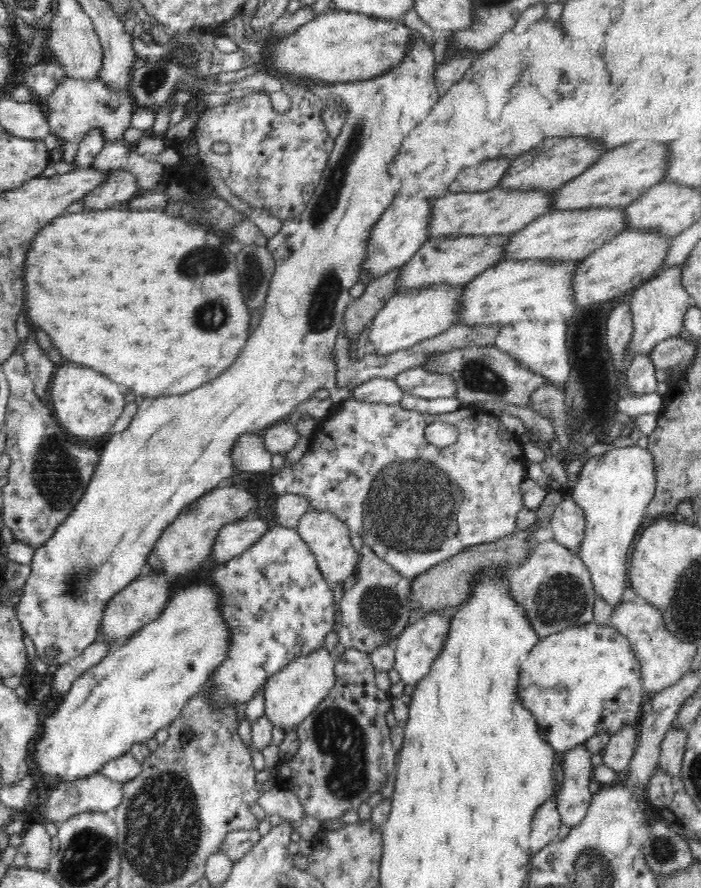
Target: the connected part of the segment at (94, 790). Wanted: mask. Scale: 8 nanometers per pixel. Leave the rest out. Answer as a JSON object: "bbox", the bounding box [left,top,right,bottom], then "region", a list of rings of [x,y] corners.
{"bbox":[43,772,123,824],"region":[[[101,772],[78,781],[61,782],[47,797],[43,824],[68,820],[78,813],[98,811],[108,813],[122,802],[123,783],[108,778]]]}

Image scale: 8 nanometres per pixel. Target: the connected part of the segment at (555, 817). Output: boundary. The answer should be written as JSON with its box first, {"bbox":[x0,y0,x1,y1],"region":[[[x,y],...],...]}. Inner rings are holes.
{"bbox":[529,799,561,854],"region":[[[548,799],[537,807],[531,824],[529,850],[532,854],[542,850],[548,843],[556,840],[561,825],[561,816],[556,801]]]}

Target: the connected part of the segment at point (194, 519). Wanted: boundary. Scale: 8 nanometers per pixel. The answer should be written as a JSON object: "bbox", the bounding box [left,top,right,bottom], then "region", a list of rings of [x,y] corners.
{"bbox":[147,484,260,578],"region":[[[223,484],[208,491],[181,512],[161,533],[147,558],[147,570],[163,572],[168,578],[190,574],[196,564],[204,564],[206,558],[211,558],[219,530],[231,522],[240,521],[247,512],[257,506],[260,506],[260,502],[256,500],[256,493],[244,490],[244,486]]]}

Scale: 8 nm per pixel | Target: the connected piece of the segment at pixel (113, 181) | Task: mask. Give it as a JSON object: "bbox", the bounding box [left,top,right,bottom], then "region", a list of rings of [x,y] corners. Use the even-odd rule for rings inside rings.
{"bbox":[84,169,139,210],"region":[[[116,169],[108,177],[108,182],[84,197],[84,208],[106,210],[117,208],[121,202],[127,202],[138,192],[139,179],[129,170]]]}

